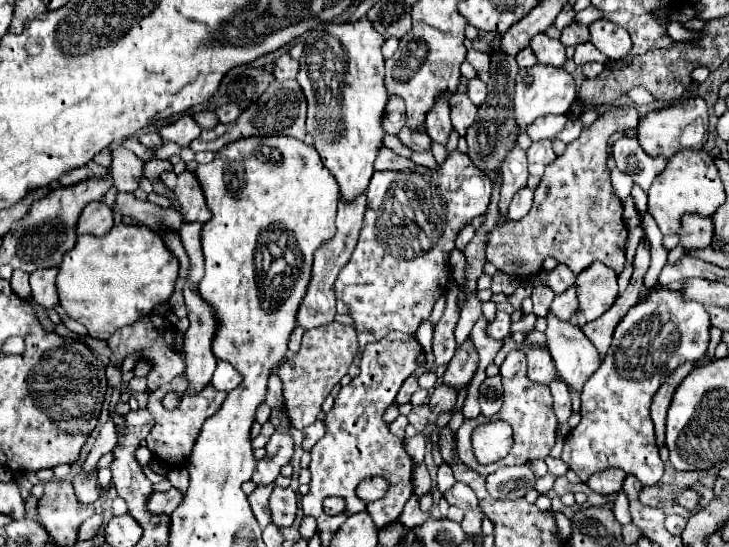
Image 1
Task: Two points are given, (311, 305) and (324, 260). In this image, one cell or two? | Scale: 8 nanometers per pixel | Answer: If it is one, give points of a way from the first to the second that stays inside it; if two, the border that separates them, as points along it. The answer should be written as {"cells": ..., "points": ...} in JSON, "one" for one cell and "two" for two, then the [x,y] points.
{"cells":"one","points":[[316,282]]}

